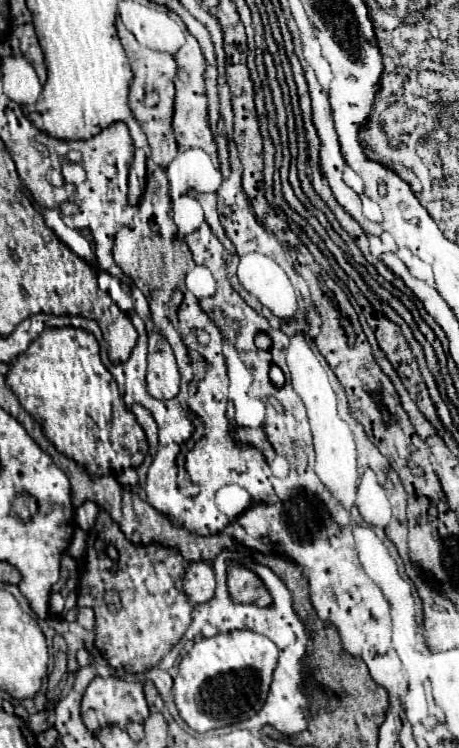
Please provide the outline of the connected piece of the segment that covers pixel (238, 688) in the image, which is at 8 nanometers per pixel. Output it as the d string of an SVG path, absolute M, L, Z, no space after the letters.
M234 630L224 632L214 638L202 638L198 640L192 650L182 658L178 666L178 676L174 678L174 700L176 708L182 716L182 720L196 732L208 732L212 728L228 726L242 722L254 714L260 712L260 708L266 702L270 684L272 684L272 672L278 664L278 648L276 644L256 632L250 630Z

